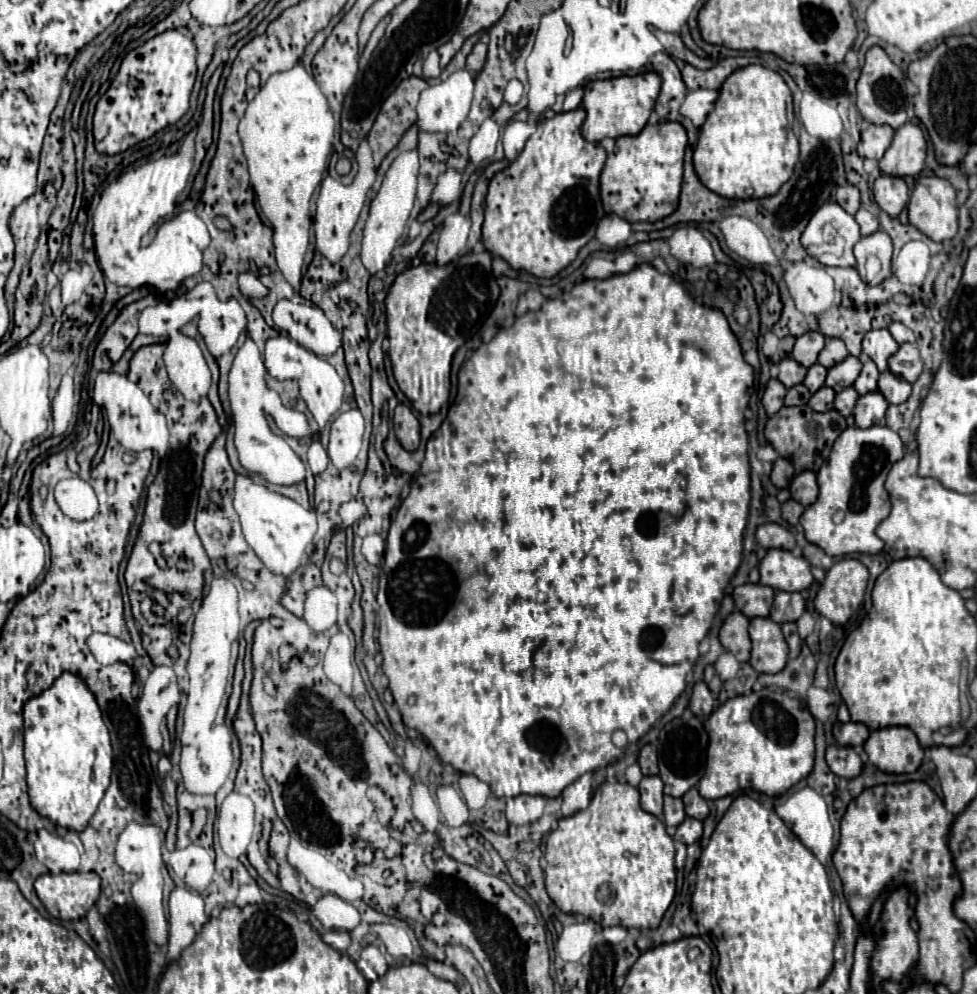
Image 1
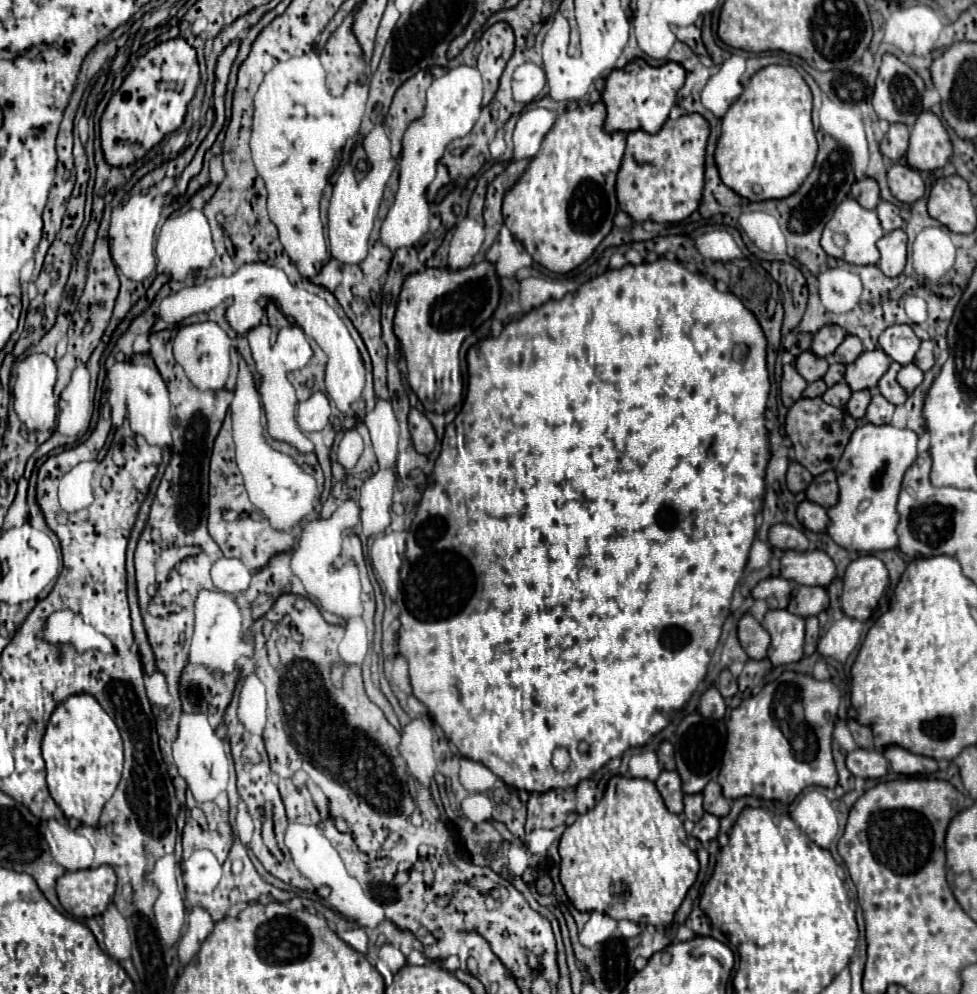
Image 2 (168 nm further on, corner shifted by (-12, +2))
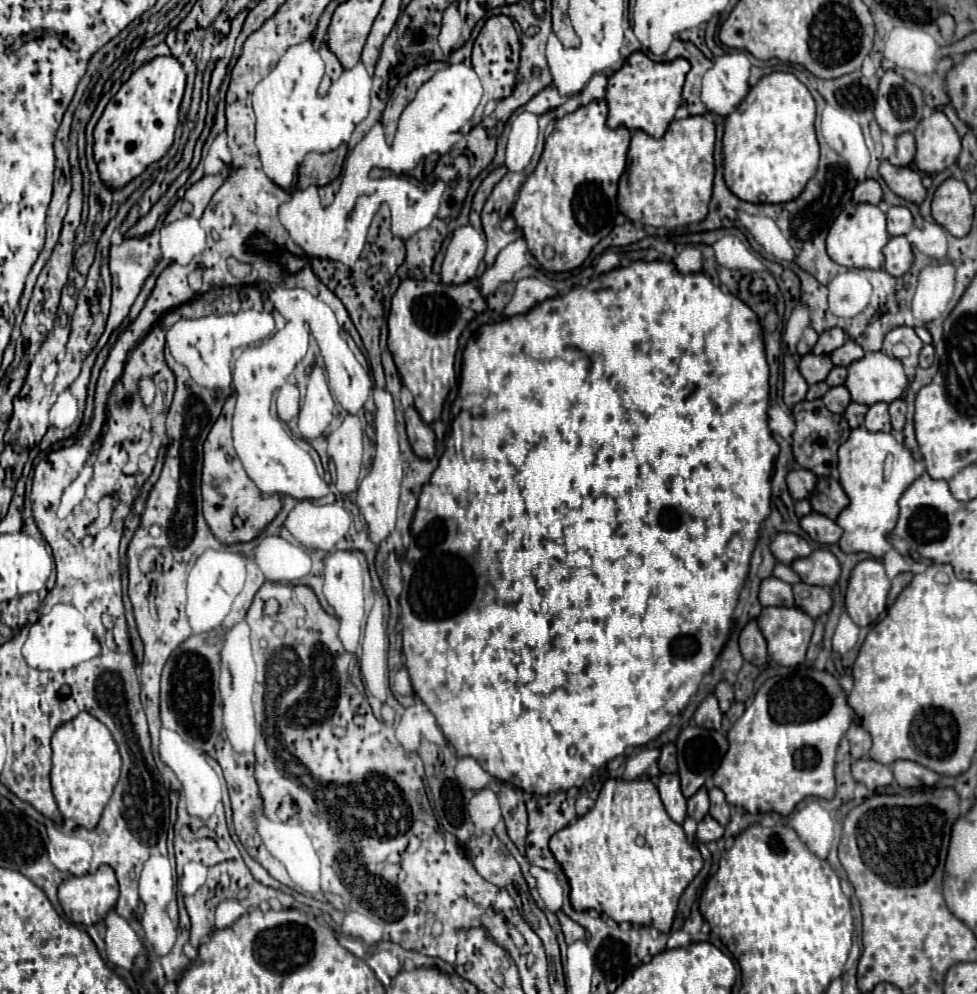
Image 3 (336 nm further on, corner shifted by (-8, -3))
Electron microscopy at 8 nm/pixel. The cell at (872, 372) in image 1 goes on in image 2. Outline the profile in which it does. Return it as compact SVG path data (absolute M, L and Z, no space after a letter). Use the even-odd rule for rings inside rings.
M892 361L892 367L888 369L888 373L884 375L884 379L880 379L878 383L878 391L892 403L892 405L902 405L908 399L908 393L896 383L896 373L900 371L900 363Z

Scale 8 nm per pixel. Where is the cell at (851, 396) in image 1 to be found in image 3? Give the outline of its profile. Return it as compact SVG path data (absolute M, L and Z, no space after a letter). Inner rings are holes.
M850 402L850 404L848 404L848 408L846 408L846 412L844 412L844 416L846 416L846 420L848 420L850 428L858 428L858 426L862 424L862 420L864 420L866 412L868 412L868 406L866 406L866 404Z

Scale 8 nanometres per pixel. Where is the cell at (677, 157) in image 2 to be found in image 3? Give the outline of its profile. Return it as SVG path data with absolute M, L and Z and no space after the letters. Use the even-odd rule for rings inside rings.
M710 116L674 120L660 140L642 130L634 130L628 168L620 178L618 210L632 222L666 230L704 220L712 196L714 138L716 126Z

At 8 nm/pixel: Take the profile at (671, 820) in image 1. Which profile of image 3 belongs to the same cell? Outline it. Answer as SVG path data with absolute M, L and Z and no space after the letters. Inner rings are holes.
M700 788L700 792L696 792L696 796L692 796L688 800L688 816L696 822L700 822L708 812L708 790Z

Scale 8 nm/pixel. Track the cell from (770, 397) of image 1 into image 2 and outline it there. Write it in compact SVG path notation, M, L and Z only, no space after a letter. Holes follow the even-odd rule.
M784 365L784 377L782 377L782 385L780 385L780 397L782 397L782 403L786 407L792 407L804 393L806 389L806 381L804 377L796 371L794 365Z

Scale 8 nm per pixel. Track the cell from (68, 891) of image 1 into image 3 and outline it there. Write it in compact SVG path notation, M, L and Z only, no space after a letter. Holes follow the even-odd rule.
M100 866L94 874L86 874L86 876L68 876L60 888L58 888L58 900L64 908L64 914L74 922L74 924L96 924L100 920L104 920L104 916L114 908L118 898L118 882L114 876L114 870L110 866Z

